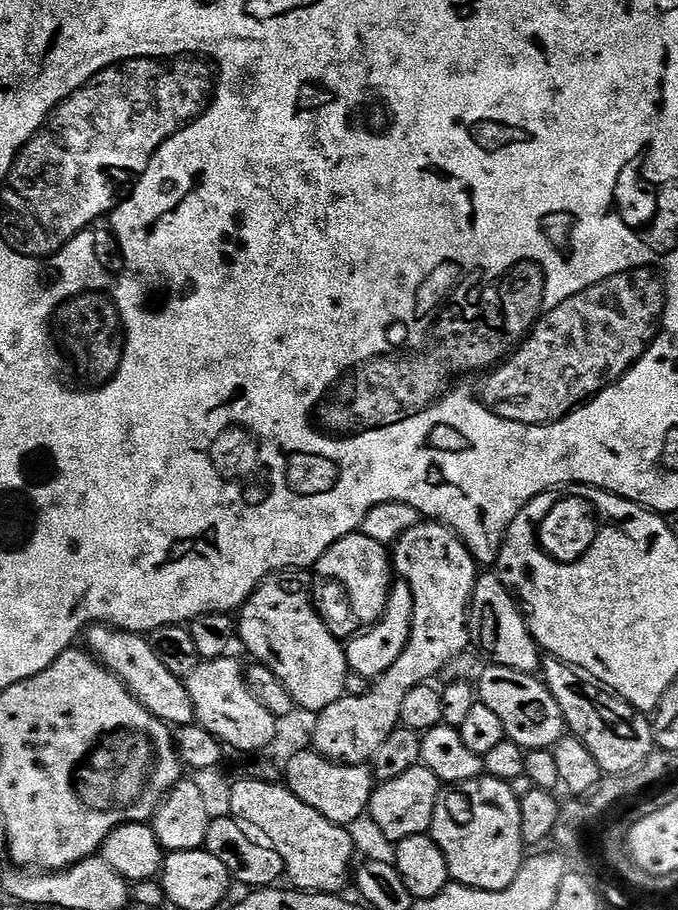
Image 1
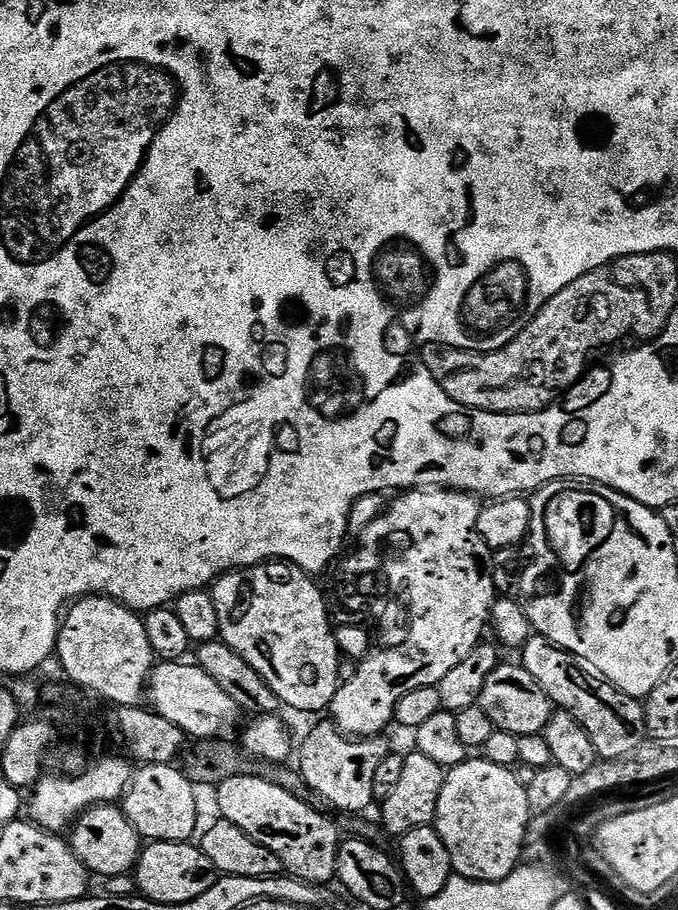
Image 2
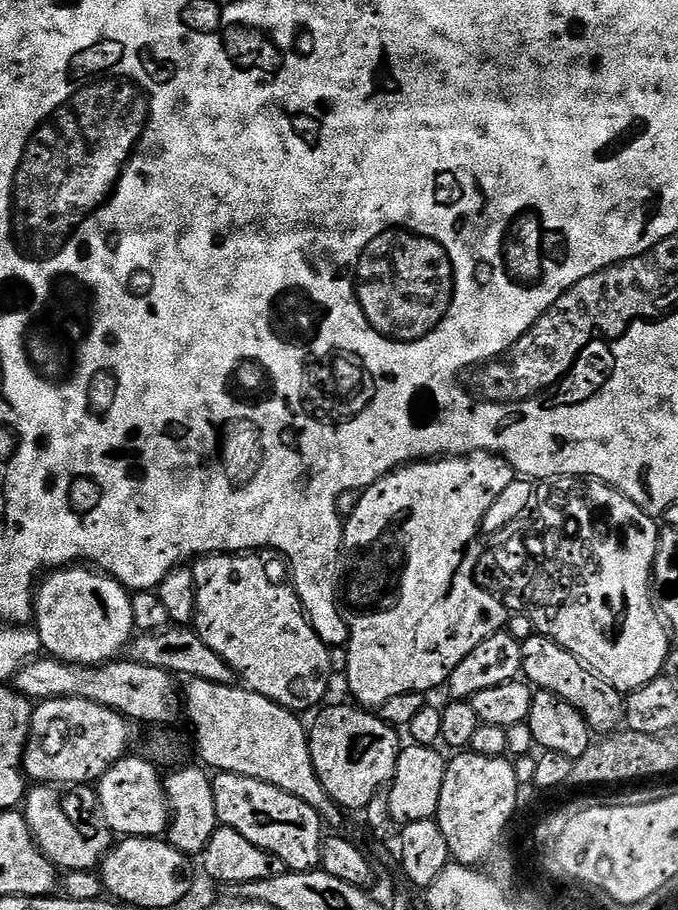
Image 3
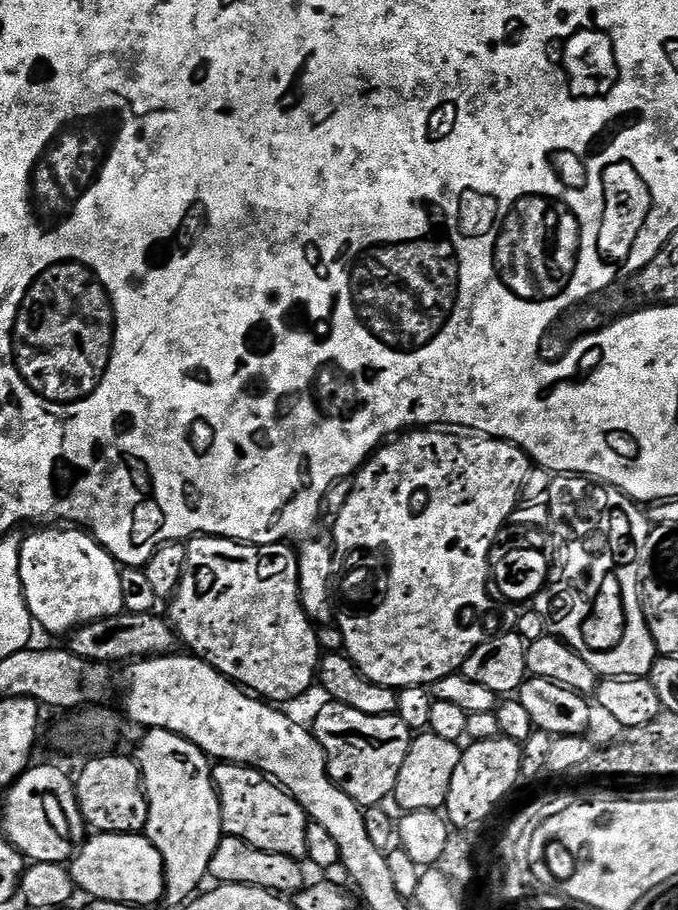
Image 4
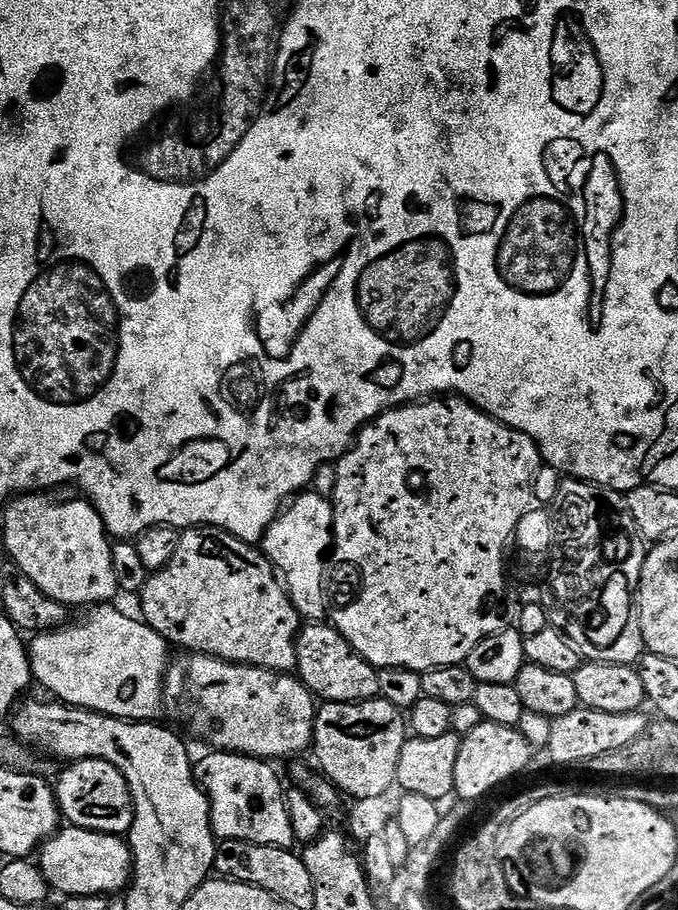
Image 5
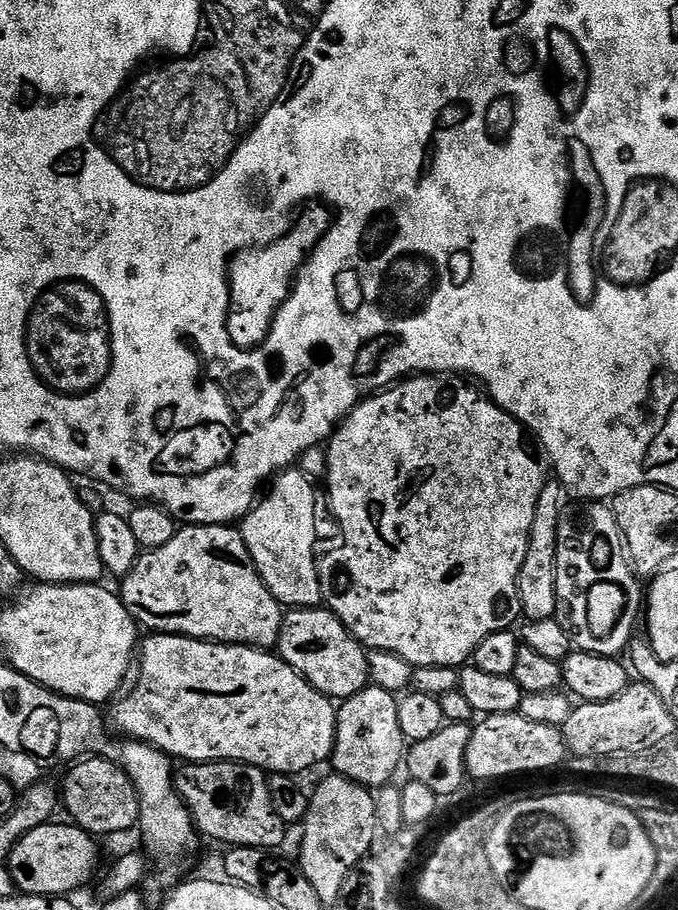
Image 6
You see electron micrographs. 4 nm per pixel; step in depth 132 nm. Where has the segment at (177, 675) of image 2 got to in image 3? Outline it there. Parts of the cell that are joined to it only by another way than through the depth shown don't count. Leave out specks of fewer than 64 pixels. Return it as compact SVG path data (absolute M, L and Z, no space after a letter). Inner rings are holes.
M36 658L17 671L14 687L29 701L39 702L58 699L60 696L89 699L110 707L132 722L145 720L148 726L168 726L182 708L182 696L176 692L177 681L171 675L154 666L135 664L127 658L117 658L111 664L85 666L82 664L65 664L63 660Z

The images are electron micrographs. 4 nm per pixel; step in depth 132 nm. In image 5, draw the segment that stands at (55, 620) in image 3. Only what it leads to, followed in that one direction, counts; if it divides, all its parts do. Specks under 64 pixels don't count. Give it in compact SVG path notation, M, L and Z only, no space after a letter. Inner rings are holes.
M21 494L8 501L4 512L4 544L8 547L11 563L20 567L22 574L42 590L54 602L68 605L69 609L87 609L97 604L115 601L120 587L118 578L114 578L113 541L104 527L102 518L96 513L96 507L87 499L68 500L59 504L51 500L48 494Z

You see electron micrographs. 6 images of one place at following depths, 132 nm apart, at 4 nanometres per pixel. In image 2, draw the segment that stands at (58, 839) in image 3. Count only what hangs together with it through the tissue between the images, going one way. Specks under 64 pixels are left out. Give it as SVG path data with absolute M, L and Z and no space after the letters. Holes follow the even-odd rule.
M98 804L76 817L71 825L70 843L74 854L88 867L93 877L107 878L114 874L129 874L140 860L142 841L138 830L130 826L123 807L116 804Z

